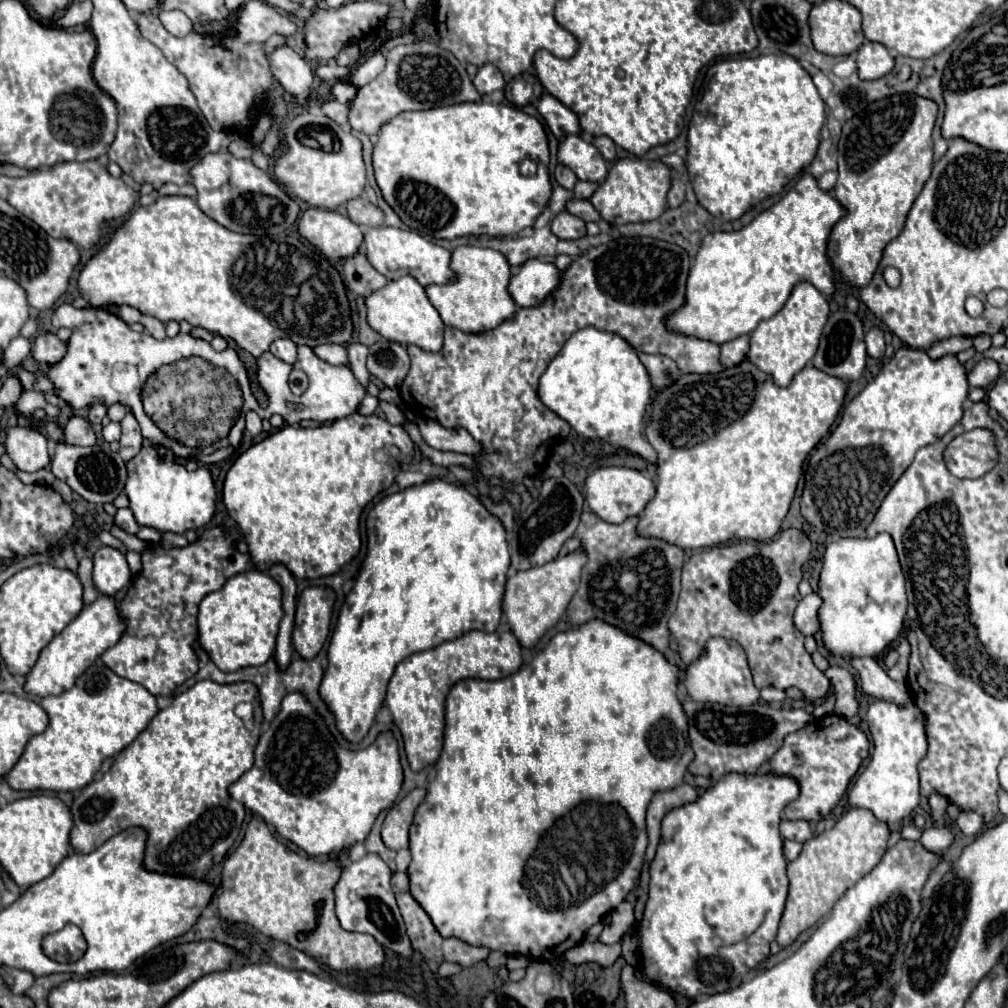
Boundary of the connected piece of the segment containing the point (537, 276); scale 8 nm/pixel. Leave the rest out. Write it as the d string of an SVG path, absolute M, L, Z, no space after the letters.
M527 260L517 274L511 274L507 290L517 306L537 306L557 288L559 274L555 264Z

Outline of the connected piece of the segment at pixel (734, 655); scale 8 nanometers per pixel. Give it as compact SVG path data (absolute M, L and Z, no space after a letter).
M711 638L707 642L703 654L693 664L689 664L683 684L689 696L697 702L749 706L759 700L759 690L753 684L753 676L747 666L747 656L743 648L735 640L727 640L727 638Z

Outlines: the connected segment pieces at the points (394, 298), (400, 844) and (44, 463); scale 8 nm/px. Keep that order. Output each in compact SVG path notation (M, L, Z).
M403 276L399 280L391 280L385 288L379 288L377 292L369 294L365 298L367 308L367 322L369 326L379 332L383 338L399 342L401 346L415 344L427 352L437 352L443 346L443 322L439 318L439 312L431 306L425 288L413 278Z
M425 788L411 790L399 804L395 804L383 822L383 842L391 850L401 850L409 846L409 826L413 822L413 814L421 800L425 798Z
M9 428L5 438L5 452L19 470L37 472L49 466L47 438L31 428Z

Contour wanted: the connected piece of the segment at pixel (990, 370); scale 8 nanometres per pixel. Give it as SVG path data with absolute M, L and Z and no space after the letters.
M983 358L969 372L969 386L989 388L997 380L997 376L999 376L999 364L991 358Z

